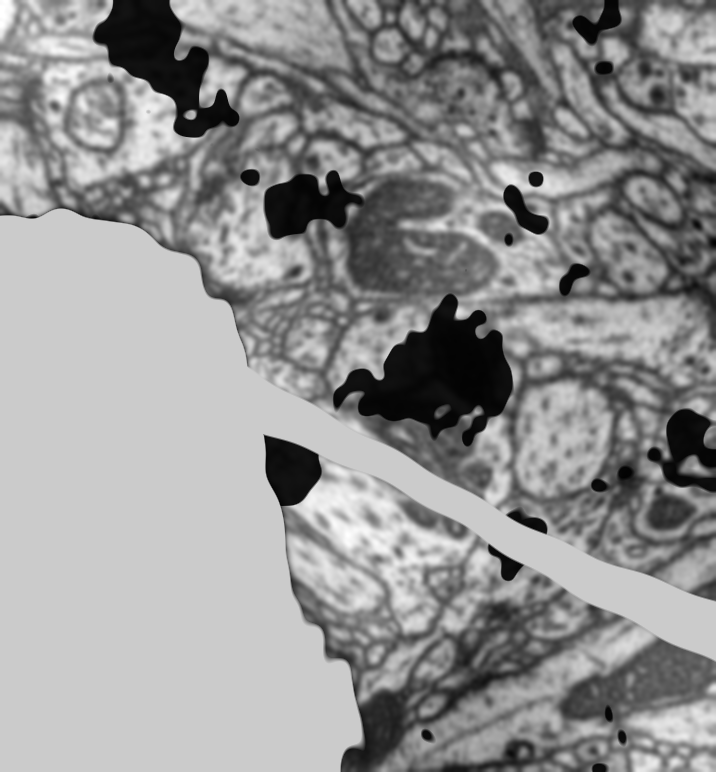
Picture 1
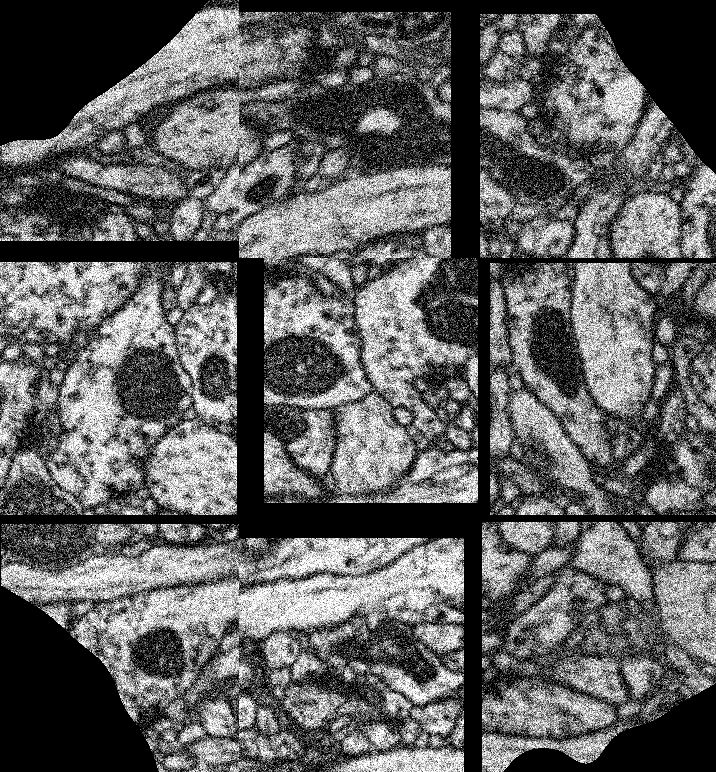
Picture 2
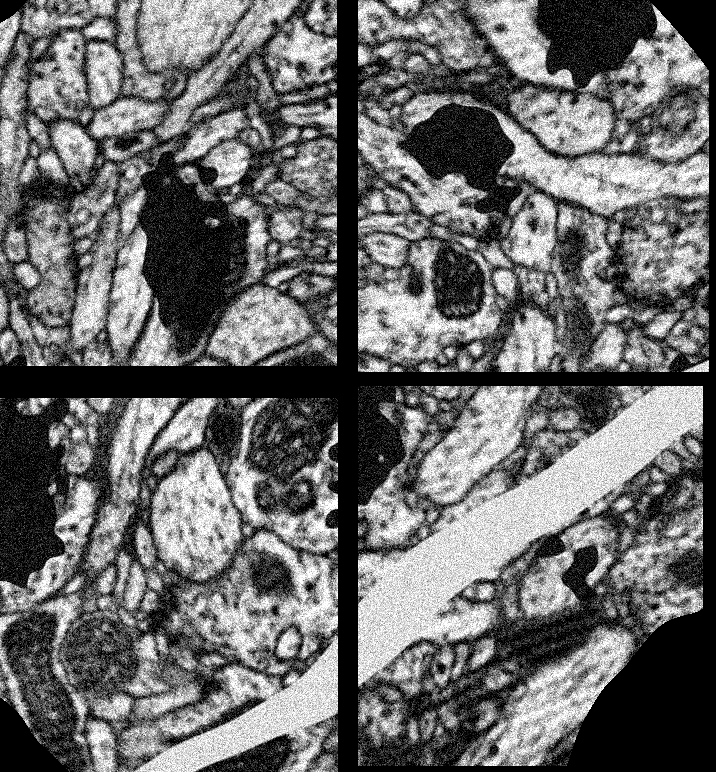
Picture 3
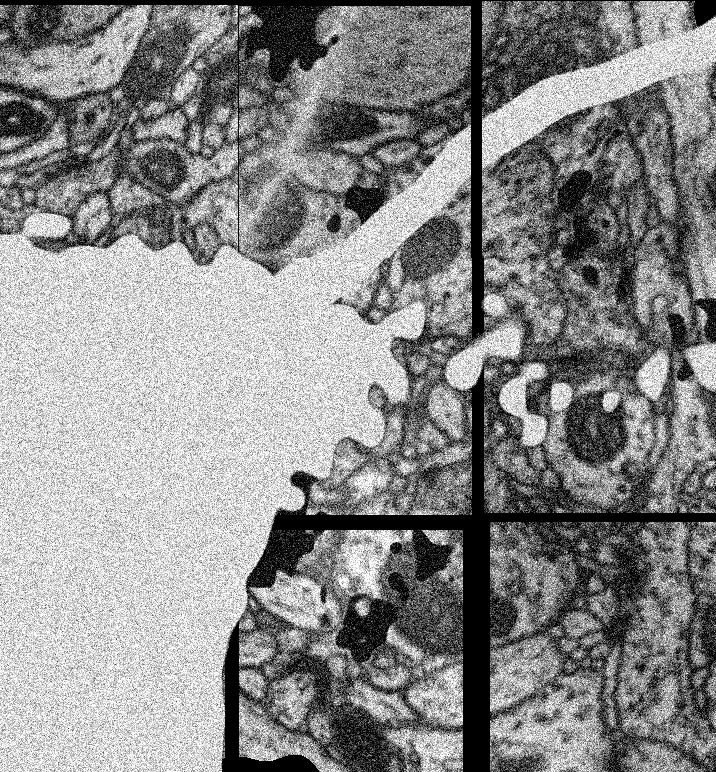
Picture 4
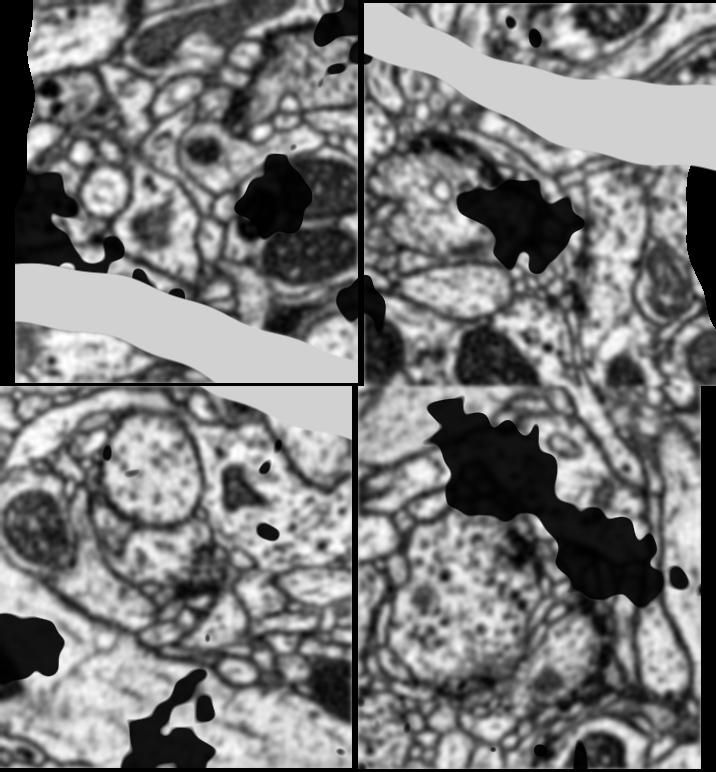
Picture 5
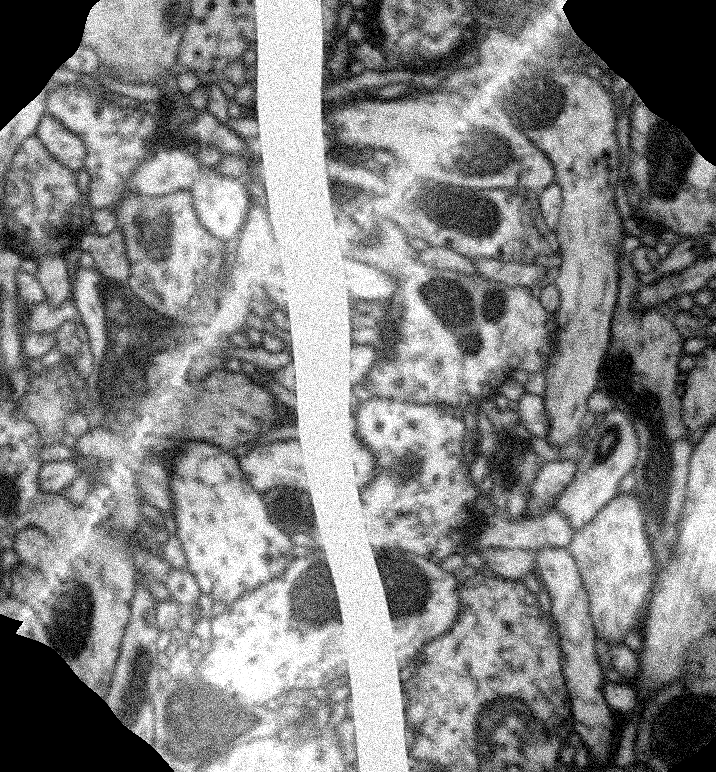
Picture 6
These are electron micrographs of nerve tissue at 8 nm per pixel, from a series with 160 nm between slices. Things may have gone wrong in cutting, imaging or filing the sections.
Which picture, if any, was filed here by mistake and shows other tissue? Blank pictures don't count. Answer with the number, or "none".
none

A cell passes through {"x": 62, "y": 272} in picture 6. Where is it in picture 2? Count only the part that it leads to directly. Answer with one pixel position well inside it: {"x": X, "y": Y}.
{"x": 440, "y": 717}

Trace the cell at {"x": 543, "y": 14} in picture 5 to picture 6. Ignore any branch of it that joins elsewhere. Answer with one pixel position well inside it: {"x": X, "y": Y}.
{"x": 550, "y": 198}

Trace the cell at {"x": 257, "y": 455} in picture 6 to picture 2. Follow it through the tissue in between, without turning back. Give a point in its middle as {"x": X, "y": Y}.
{"x": 310, "y": 452}

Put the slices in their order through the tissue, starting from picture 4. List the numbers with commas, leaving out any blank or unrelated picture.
4, 5, 1, 3, 2, 6

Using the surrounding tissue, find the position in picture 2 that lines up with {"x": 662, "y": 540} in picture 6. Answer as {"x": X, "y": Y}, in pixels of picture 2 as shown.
{"x": 229, "y": 85}

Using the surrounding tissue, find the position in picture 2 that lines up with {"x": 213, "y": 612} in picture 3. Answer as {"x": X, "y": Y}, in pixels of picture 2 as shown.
{"x": 113, "y": 443}

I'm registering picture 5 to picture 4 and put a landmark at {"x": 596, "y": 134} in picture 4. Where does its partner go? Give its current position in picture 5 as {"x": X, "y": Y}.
{"x": 581, "y": 482}

